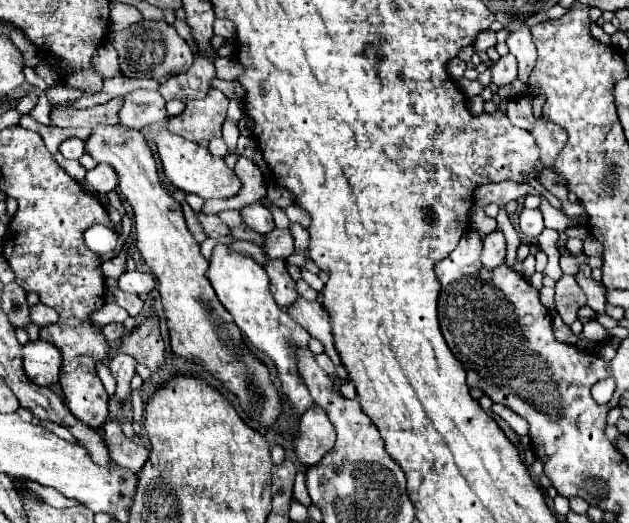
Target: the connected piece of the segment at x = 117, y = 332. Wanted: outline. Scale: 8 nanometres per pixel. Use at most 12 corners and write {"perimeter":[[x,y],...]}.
{"perimeter":[[107,324],[103,334],[111,344],[125,336],[123,324]]}

